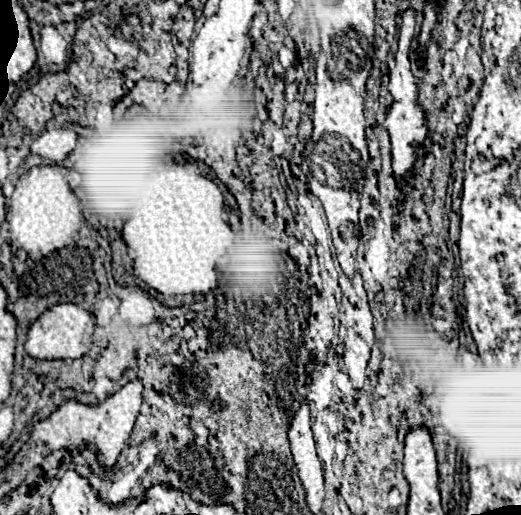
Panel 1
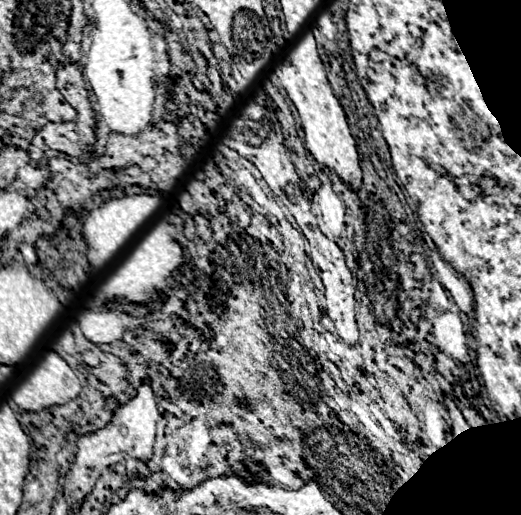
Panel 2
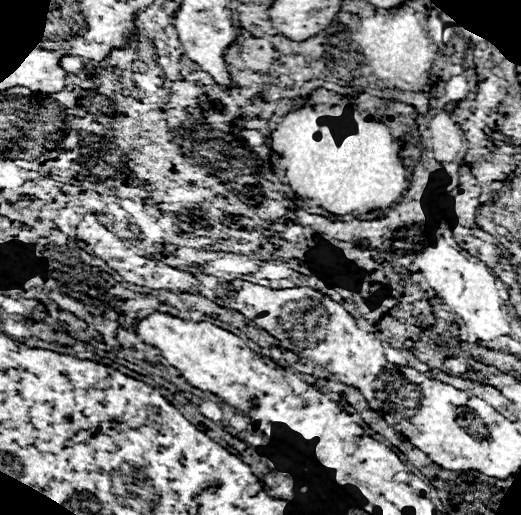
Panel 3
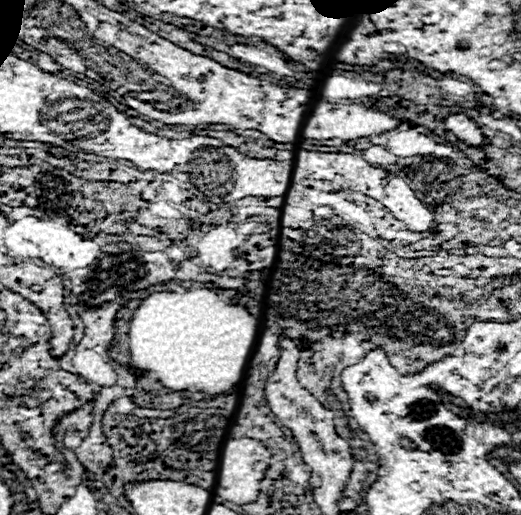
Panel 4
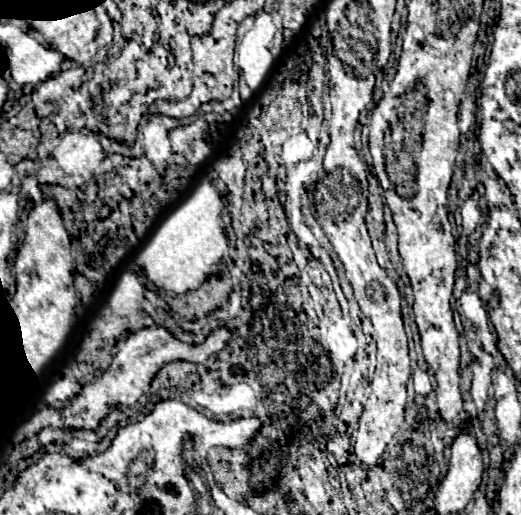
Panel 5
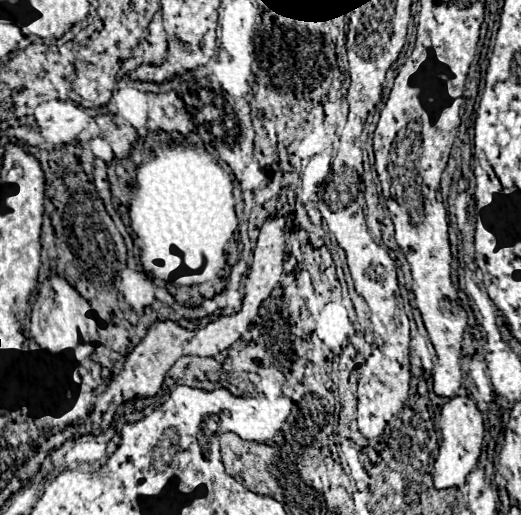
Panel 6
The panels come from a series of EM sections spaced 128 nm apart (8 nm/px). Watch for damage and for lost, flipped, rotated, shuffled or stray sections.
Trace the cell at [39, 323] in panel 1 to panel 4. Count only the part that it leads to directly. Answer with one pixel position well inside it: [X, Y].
[235, 470]

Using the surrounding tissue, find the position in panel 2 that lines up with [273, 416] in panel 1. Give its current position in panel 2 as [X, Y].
[296, 400]

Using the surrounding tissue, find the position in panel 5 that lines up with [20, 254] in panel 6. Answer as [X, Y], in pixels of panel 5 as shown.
[57, 283]

